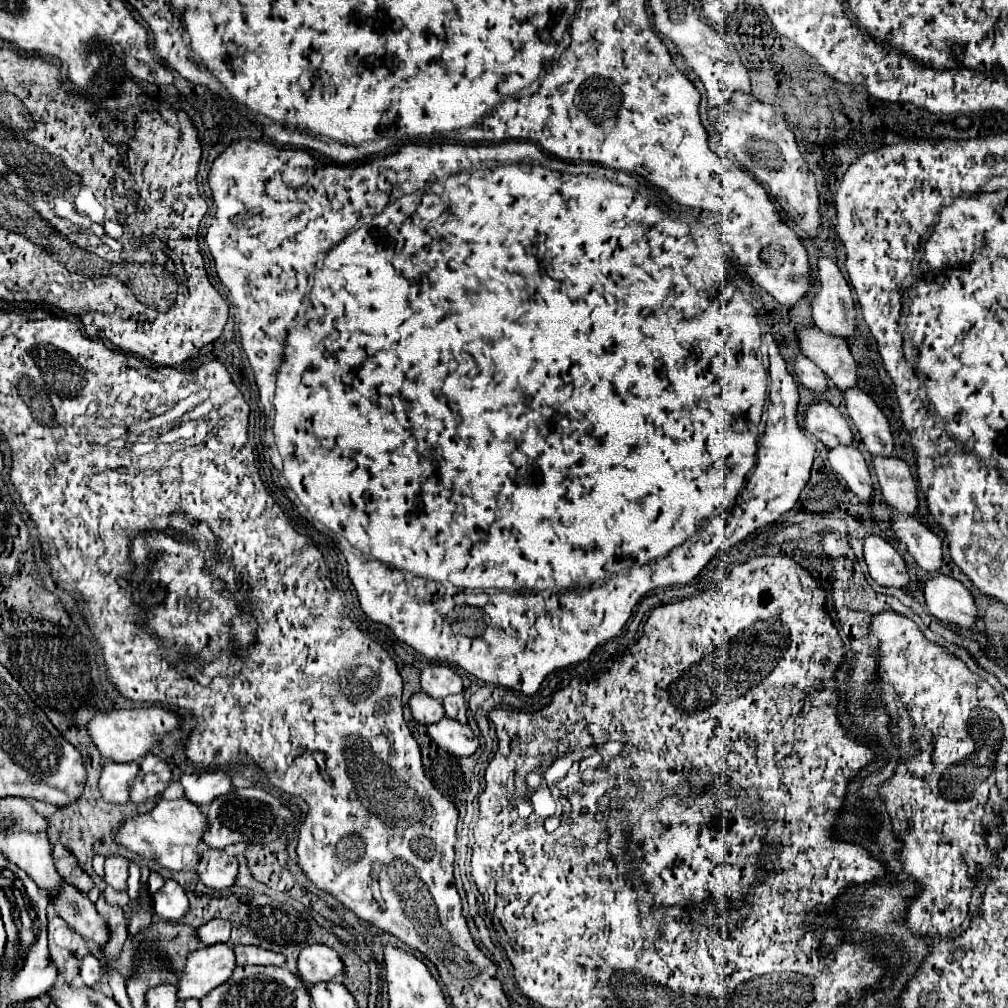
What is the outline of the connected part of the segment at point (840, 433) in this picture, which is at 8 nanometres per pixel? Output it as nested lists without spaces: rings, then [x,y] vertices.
[[[825,400],[807,408],[805,428],[809,434],[819,438],[827,450],[839,444],[853,444],[853,432],[849,424],[841,416],[841,412]]]

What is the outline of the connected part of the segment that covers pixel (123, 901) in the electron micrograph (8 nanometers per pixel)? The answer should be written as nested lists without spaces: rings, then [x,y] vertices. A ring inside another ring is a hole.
[[[107,886],[105,888],[105,898],[109,904],[117,904],[117,906],[127,906],[129,902],[129,896],[125,892],[119,892],[119,890],[113,890],[113,886]]]

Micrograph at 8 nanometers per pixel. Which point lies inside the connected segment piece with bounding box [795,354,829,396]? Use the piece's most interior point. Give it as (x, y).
(810, 375)

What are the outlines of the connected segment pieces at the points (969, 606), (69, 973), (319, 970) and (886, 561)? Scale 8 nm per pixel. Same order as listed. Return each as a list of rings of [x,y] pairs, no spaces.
[[[937,574],[925,584],[927,614],[943,624],[971,630],[977,624],[977,610],[971,592],[951,576]]]
[[[49,912],[49,952],[65,982],[73,982],[79,974],[79,966],[85,954],[89,954],[87,942],[67,926],[57,914]]]
[[[311,944],[301,950],[299,974],[305,982],[319,984],[319,982],[329,982],[337,976],[343,976],[345,966],[341,958],[335,954],[335,950],[331,950],[329,946]]]
[[[869,534],[863,544],[871,578],[883,588],[909,588],[909,574],[903,556],[883,538]]]

